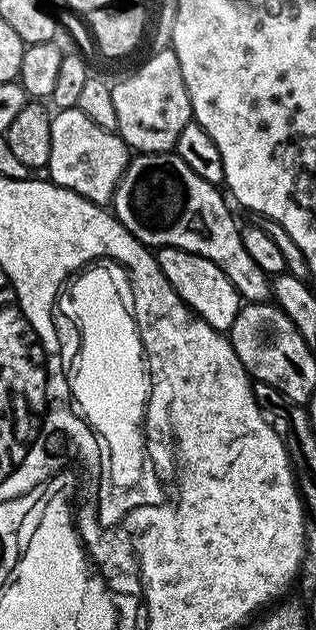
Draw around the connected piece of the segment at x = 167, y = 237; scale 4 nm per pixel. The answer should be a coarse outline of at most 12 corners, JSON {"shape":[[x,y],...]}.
{"shape":[[137,153],[112,214],[150,249],[207,257],[245,303],[271,279],[226,196],[176,153]]}

